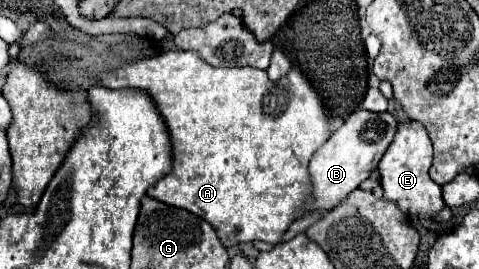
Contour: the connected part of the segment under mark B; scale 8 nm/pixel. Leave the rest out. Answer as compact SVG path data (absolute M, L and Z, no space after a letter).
M355 110L339 130L313 154L309 162L309 174L313 182L313 196L317 198L315 210L333 210L339 206L349 192L353 192L363 180L377 170L379 160L391 146L397 134L397 118L389 112L367 112Z

